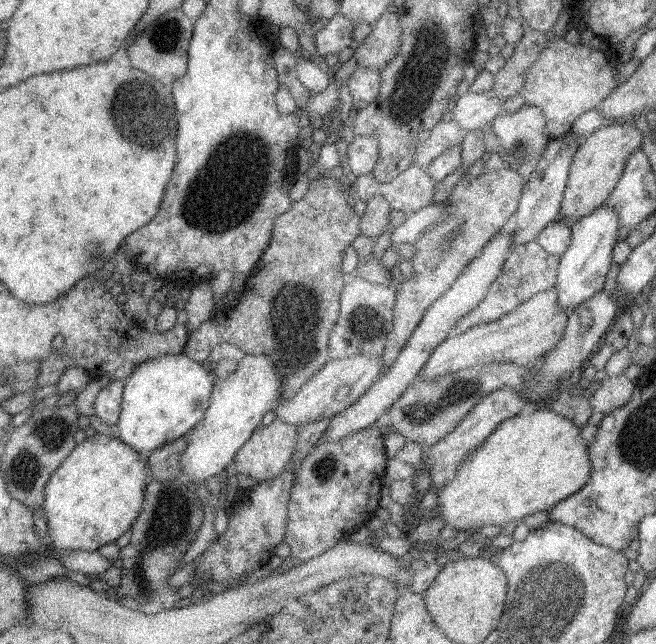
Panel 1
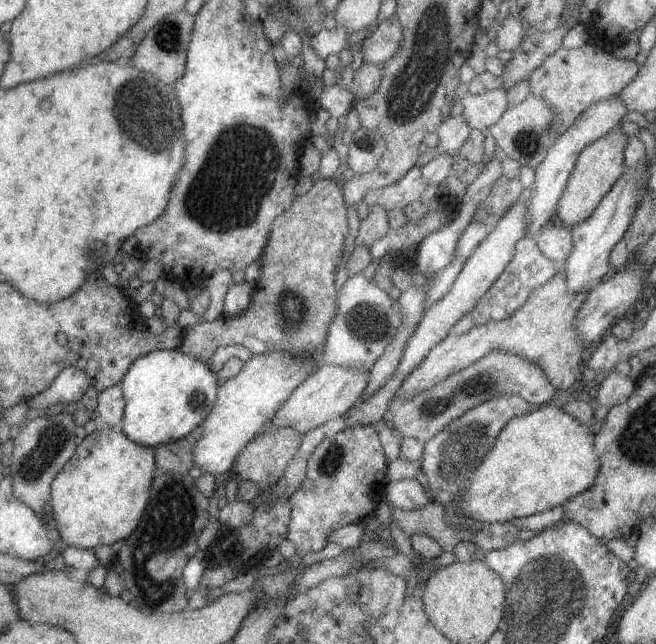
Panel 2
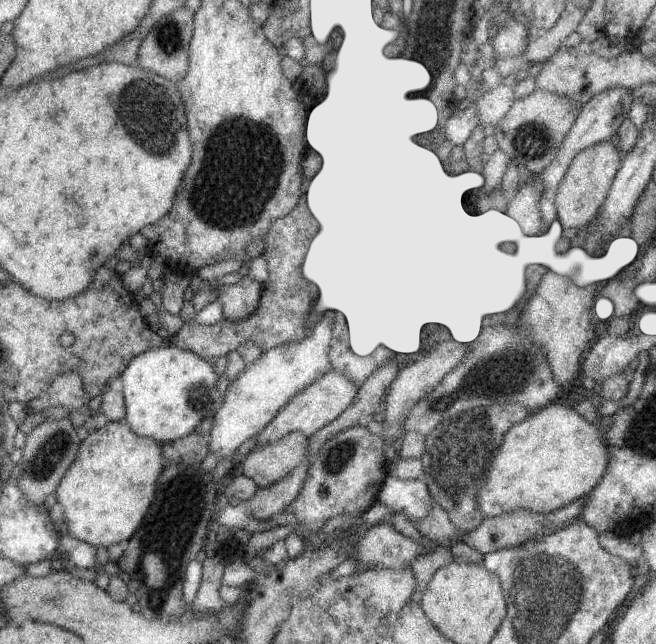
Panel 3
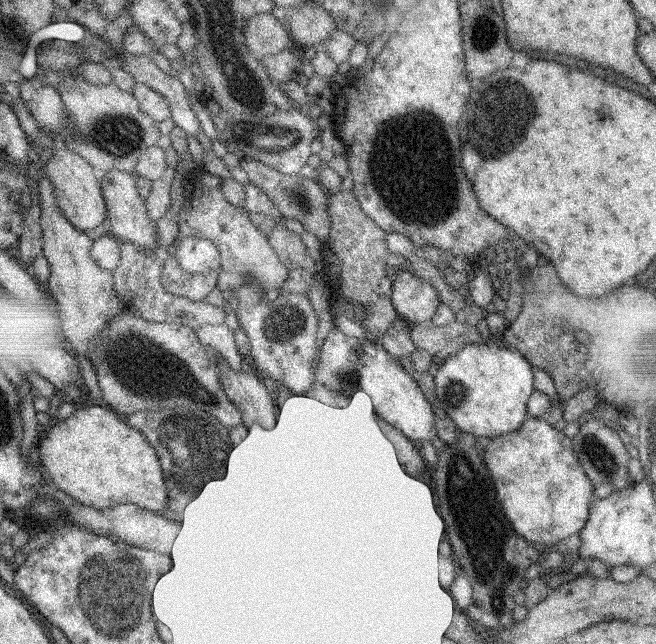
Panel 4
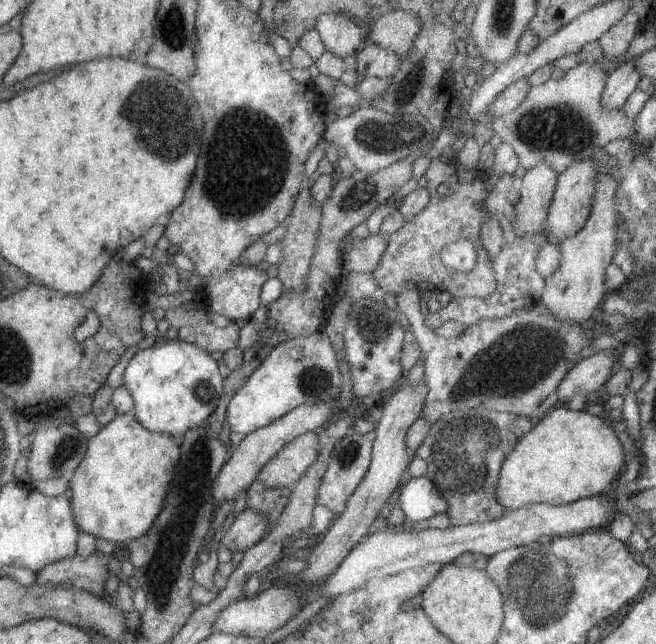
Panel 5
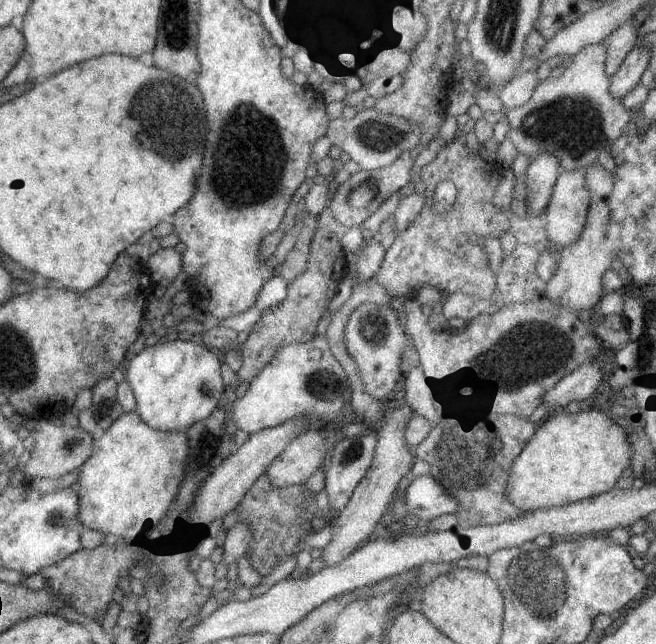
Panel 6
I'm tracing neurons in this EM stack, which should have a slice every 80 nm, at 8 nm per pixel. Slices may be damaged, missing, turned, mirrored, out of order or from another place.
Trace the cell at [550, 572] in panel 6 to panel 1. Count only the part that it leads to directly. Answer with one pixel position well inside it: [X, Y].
[563, 591]

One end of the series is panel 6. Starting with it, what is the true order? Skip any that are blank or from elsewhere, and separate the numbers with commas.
6, 5, 4, 3, 2, 1

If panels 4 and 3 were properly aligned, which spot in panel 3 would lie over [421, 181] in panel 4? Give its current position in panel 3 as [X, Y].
[234, 181]

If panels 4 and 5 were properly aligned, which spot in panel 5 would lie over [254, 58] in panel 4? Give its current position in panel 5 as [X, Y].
[401, 58]

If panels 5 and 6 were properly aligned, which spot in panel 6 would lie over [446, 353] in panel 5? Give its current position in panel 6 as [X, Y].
[446, 353]

